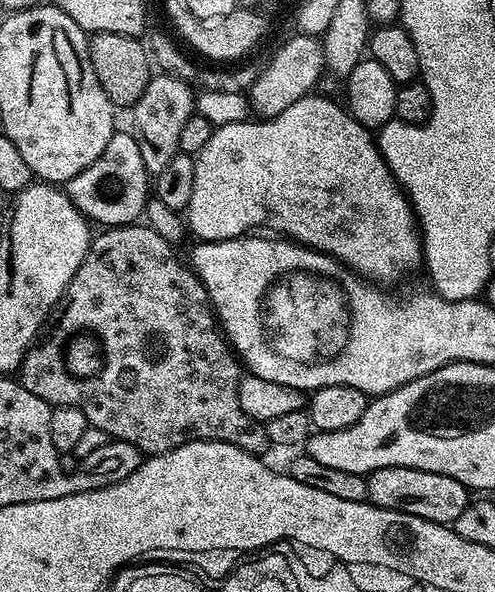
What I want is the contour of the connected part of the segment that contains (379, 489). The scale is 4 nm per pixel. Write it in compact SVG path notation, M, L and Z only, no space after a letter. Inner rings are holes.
M383 467L368 474L365 482L370 505L419 515L419 519L427 519L440 525L452 526L453 521L459 519L463 507L467 507L471 500L470 490L463 483L459 483L459 479L451 479L451 475L439 475L435 471L419 471L411 467Z

